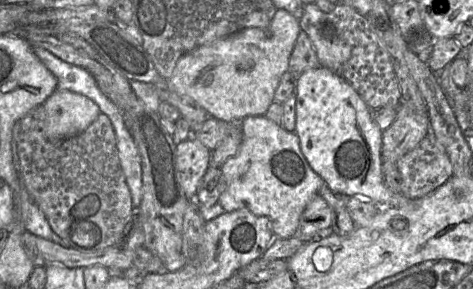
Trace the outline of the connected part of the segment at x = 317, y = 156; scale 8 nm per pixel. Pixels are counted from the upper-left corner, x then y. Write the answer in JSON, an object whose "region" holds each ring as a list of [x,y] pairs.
{"region":[[[319,65],[299,74],[295,81],[296,96],[295,133],[300,149],[312,170],[332,191],[348,197],[372,201],[377,206],[406,205],[413,199],[393,194],[385,185],[382,173],[382,135],[372,116],[372,109],[362,100],[352,86],[331,70]]]}

